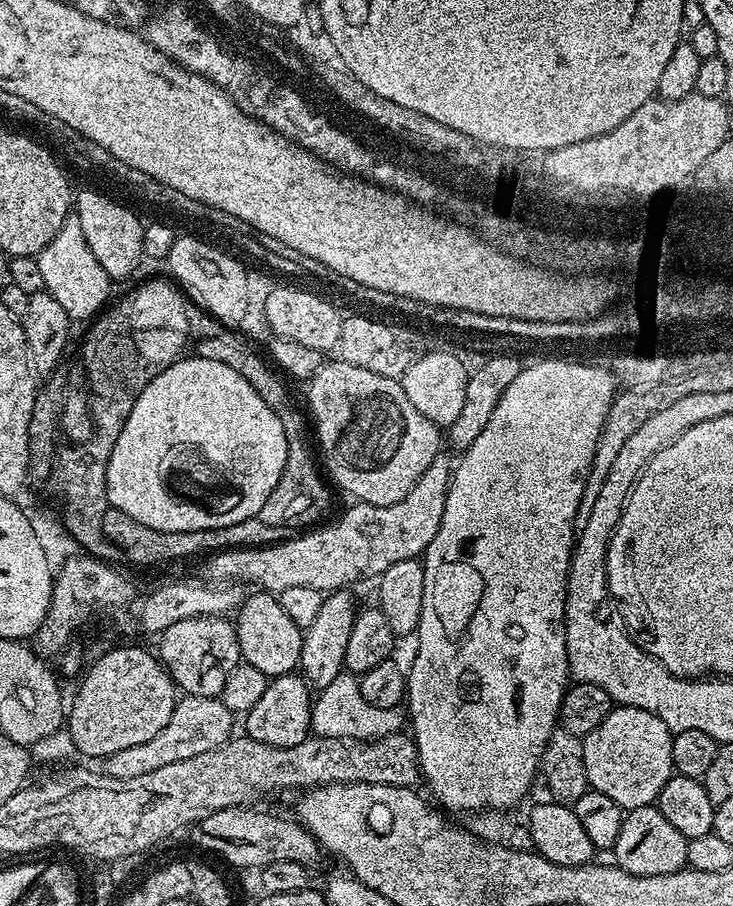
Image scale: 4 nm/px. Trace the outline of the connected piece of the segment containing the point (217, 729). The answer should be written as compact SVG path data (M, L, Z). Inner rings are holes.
M181 695L174 706L174 714L170 714L170 722L166 722L166 726L162 726L154 738L126 750L118 750L118 754L103 761L104 768L113 776L113 781L119 782L142 778L142 774L150 774L161 766L170 766L170 762L183 762L185 758L206 754L206 750L214 750L230 739L233 735L232 720L232 711L215 696Z

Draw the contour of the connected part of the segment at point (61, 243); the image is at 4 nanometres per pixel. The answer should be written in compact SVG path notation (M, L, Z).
M74 214L64 219L64 224L56 231L54 238L36 257L36 265L42 274L46 291L62 302L62 310L66 310L72 321L91 321L109 303L108 275L106 270L102 270L98 258L94 258L94 250L90 250L86 234L82 234L82 226Z

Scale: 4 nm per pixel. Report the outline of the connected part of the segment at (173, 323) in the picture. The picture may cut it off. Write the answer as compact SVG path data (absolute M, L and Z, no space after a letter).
M163 278L164 280L148 280L145 284L137 286L133 292L128 292L120 301L109 303L107 307L103 309L87 325L88 333L84 336L84 341L80 344L80 353L76 356L76 361L72 364L72 369L67 369L66 375L68 378L68 386L64 389L64 414L63 419L66 421L66 436L72 441L68 445L59 449L58 455L54 461L54 477L56 476L56 488L60 491L60 500L64 503L64 514L62 513L63 524L76 540L77 549L83 550L87 555L94 557L96 560L103 560L105 562L116 562L121 559L118 546L114 546L114 542L110 542L110 538L106 538L105 532L102 531L102 518L106 518L106 510L110 507L108 502L108 491L106 490L106 470L108 469L108 459L110 454L114 450L114 446L118 442L118 434L122 430L122 426L126 422L126 418L130 414L130 410L134 406L134 402L138 398L138 394L142 394L142 390L147 384L152 381L158 374L162 374L162 370L166 370L177 360L181 359L185 355L184 352L193 347L197 342L201 340L207 340L210 336L217 335L218 325L207 312L203 312L199 306L194 303L189 296L185 296L180 291L179 287L171 279Z

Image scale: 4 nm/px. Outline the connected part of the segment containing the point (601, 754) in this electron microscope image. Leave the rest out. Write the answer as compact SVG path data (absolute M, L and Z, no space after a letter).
M613 707L612 711L583 737L582 755L591 791L614 798L625 810L655 805L662 786L672 775L674 733L654 714L637 708Z

